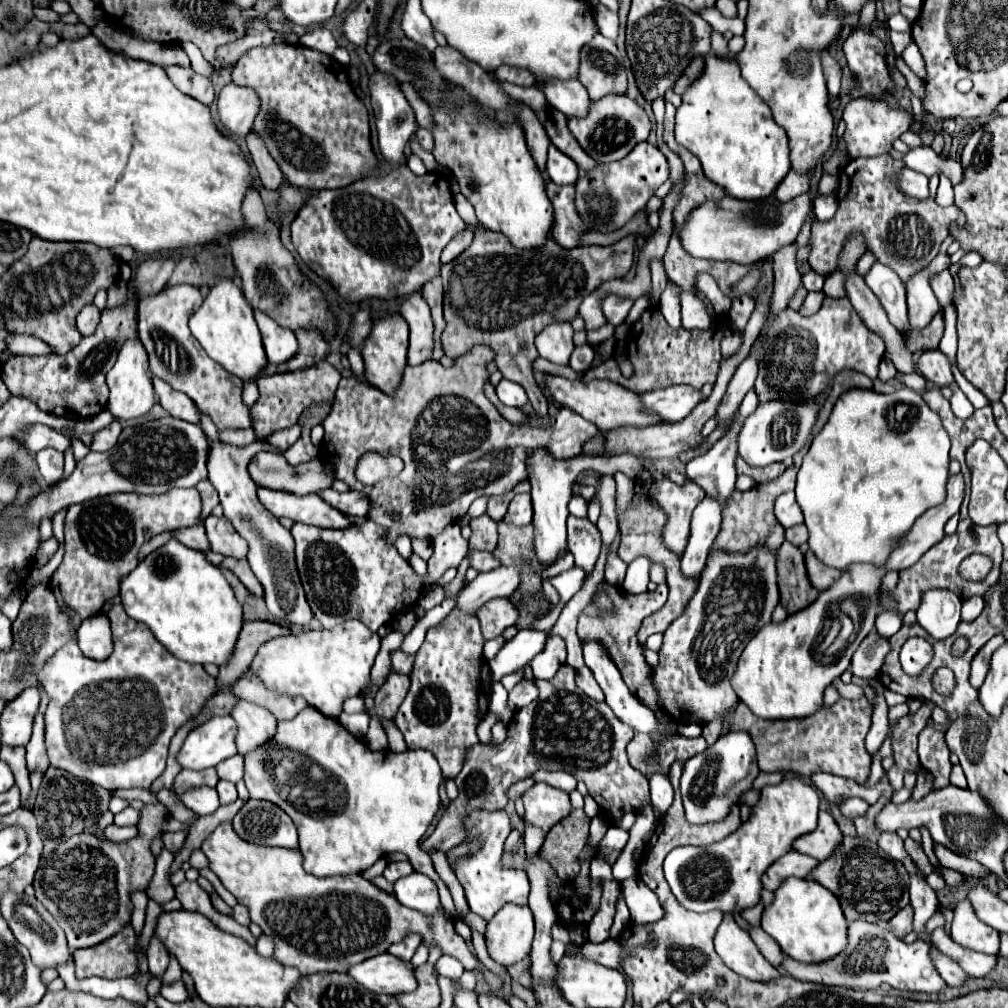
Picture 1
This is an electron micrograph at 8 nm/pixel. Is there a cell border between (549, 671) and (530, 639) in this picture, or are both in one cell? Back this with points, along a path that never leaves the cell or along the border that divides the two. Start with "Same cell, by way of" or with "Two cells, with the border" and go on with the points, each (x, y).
Two cells, with the border (529, 664), (536, 654), (544, 650), (549, 634)

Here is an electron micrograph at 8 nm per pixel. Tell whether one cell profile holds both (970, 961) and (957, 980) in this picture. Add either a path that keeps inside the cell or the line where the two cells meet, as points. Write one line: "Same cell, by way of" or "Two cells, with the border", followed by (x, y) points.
Two cells, with the border (931, 945), (940, 949), (940, 952), (949, 956), (952, 960), (955, 960), (967, 974), (967, 977)

